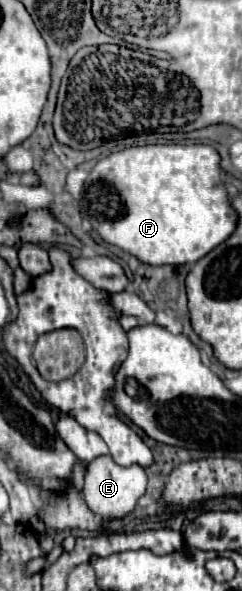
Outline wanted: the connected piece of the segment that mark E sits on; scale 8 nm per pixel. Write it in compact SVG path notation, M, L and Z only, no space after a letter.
M99 456L87 466L85 474L85 486L83 486L83 498L89 506L89 510L105 520L115 520L123 518L125 514L133 512L137 506L137 500L145 494L147 486L147 474L141 466L117 466L111 456Z

